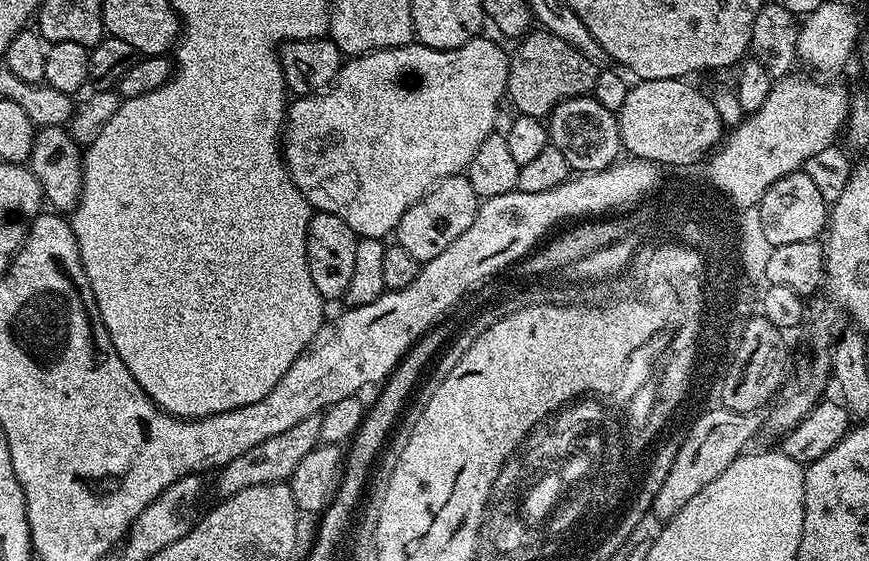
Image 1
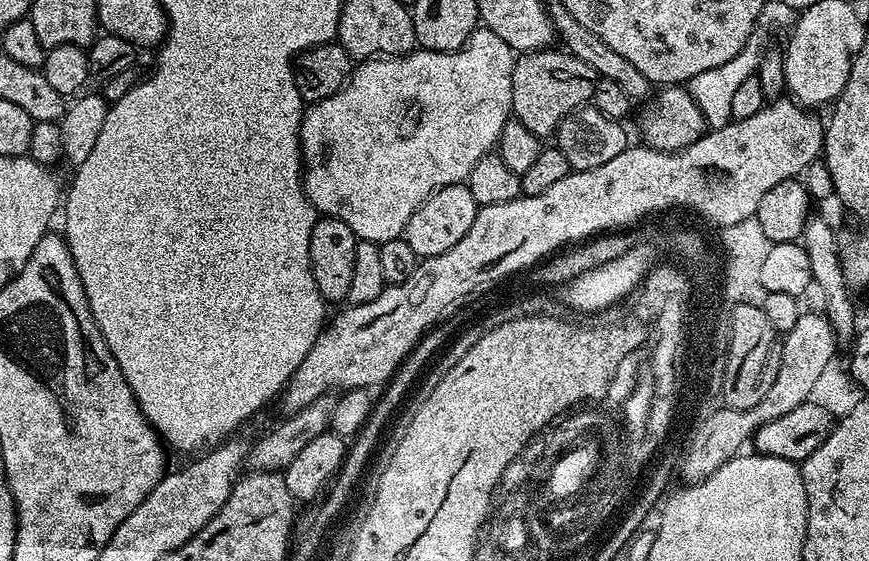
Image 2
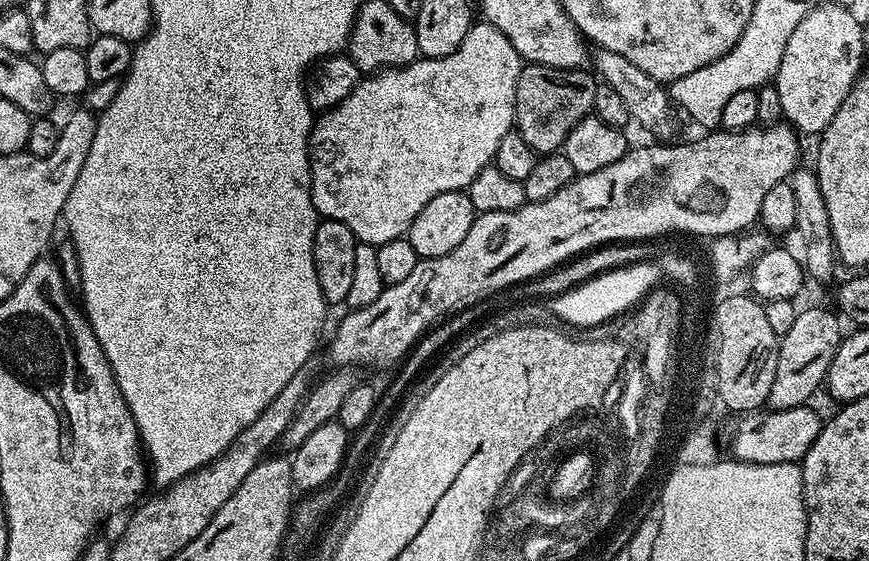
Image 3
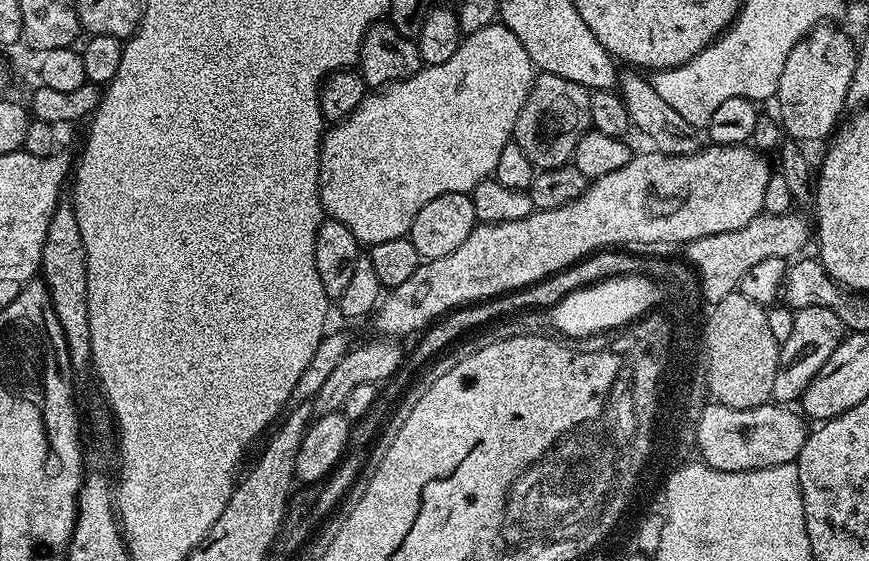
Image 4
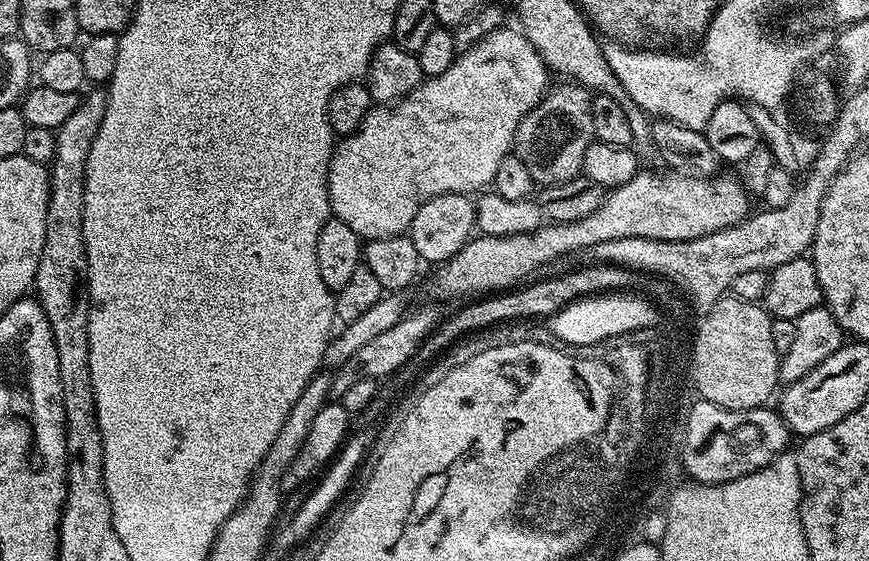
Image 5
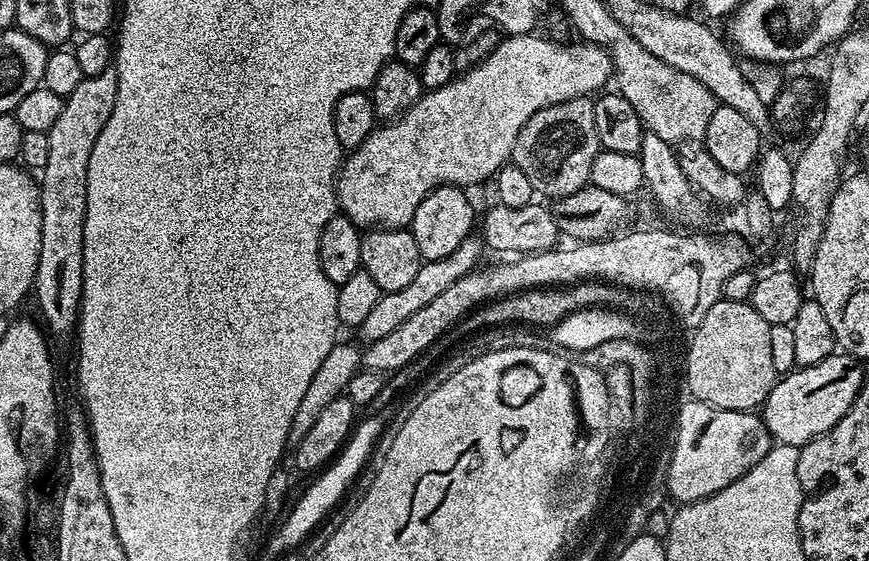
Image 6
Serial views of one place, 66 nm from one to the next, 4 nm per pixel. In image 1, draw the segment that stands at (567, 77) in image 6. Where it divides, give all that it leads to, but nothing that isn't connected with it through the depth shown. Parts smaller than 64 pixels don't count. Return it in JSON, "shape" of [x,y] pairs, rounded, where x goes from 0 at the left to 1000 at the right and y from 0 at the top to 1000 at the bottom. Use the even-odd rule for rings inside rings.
{"shape":[[[554,61],[548,66],[547,71],[536,75],[530,86],[493,86],[488,78],[482,75],[475,75],[463,82],[461,86],[445,86],[444,89],[435,89],[434,93],[422,93],[419,100],[407,100],[397,105],[391,118],[391,128],[387,134],[387,143],[383,146],[382,155],[373,159],[372,164],[361,168],[360,171],[346,171],[337,176],[333,184],[329,194],[329,205],[327,210],[327,225],[325,230],[325,276],[327,282],[327,294],[331,298],[331,308],[334,317],[338,324],[338,332],[343,332],[343,339],[352,353],[352,360],[359,365],[364,378],[374,378],[375,381],[384,381],[389,389],[394,389],[394,396],[398,396],[398,403],[403,403],[403,410],[407,410],[411,422],[415,421],[430,421],[434,424],[446,424],[455,415],[458,396],[463,389],[463,381],[472,367],[476,367],[476,360],[481,360],[487,353],[491,342],[496,342],[507,321],[514,317],[514,314],[530,312],[537,301],[541,282],[545,282],[545,267],[550,267],[550,260],[555,260],[555,253],[559,253],[559,246],[566,235],[572,234],[573,223],[571,223],[571,205],[575,200],[575,176],[581,176],[585,160],[585,111],[587,105],[583,91],[579,93],[573,80],[566,71],[560,71],[560,62]]]}

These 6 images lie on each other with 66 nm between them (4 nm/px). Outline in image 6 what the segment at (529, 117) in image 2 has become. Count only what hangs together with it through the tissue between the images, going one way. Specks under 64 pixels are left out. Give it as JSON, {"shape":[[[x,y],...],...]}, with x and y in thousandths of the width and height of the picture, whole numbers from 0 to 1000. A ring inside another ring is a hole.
{"shape":[[[666,171],[619,196],[619,203],[614,203],[610,210],[610,217],[605,217],[605,225],[601,225],[601,232],[596,239],[596,253],[591,253],[588,291],[594,292],[596,303],[602,303],[605,317],[610,317],[610,332],[614,332],[618,351],[643,353],[651,346],[661,346],[661,339],[670,339],[678,328],[679,296],[692,267],[688,239],[684,232],[681,178],[674,171]]]}

